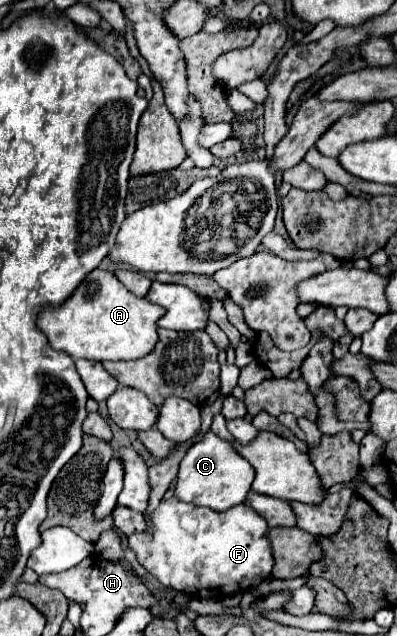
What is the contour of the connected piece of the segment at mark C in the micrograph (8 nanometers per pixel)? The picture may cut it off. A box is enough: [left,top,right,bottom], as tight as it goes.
[174,431,254,511]

